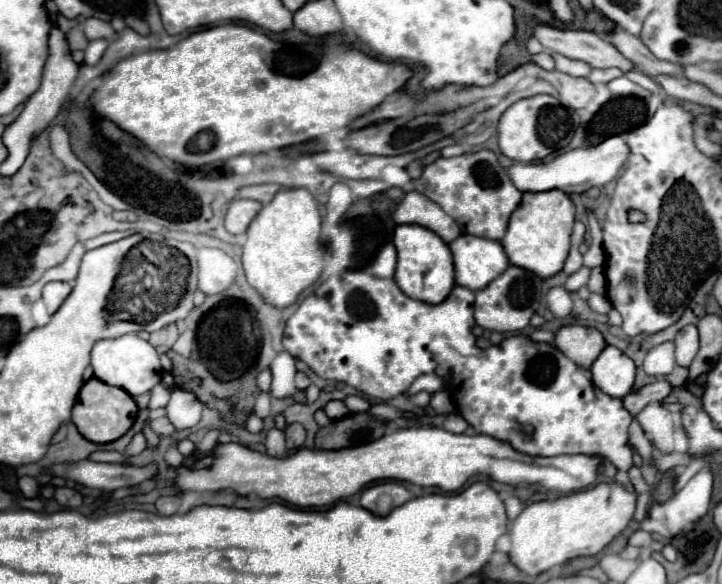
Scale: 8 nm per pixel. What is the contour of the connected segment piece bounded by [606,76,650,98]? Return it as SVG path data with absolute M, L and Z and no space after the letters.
M620 76L620 78L610 80L606 86L608 86L608 90L612 92L612 96L638 96L638 98L650 96L648 90L644 90L642 86L630 82L626 76Z

